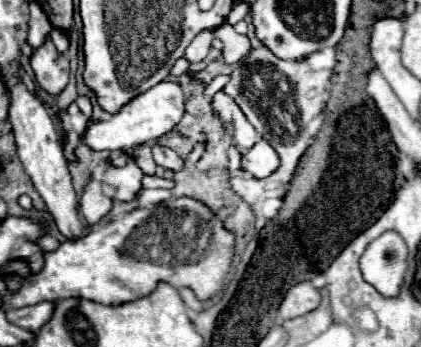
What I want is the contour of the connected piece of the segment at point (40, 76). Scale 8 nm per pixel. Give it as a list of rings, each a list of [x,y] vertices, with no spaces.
[[[49,37],[45,45],[33,51],[31,67],[35,73],[35,81],[43,91],[51,95],[59,95],[65,89],[69,81],[69,61],[61,53],[57,53]]]

